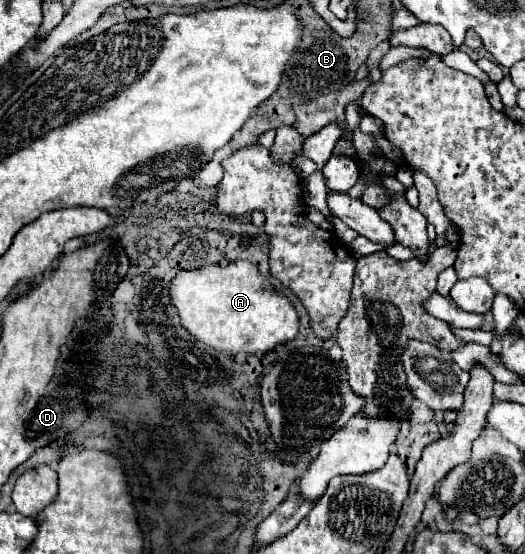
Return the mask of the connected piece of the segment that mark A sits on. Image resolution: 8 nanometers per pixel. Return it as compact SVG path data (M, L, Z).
M247 261L181 269L169 285L169 295L181 325L203 345L229 355L267 353L275 345L291 341L299 329L299 317L289 299L277 293L259 269Z

